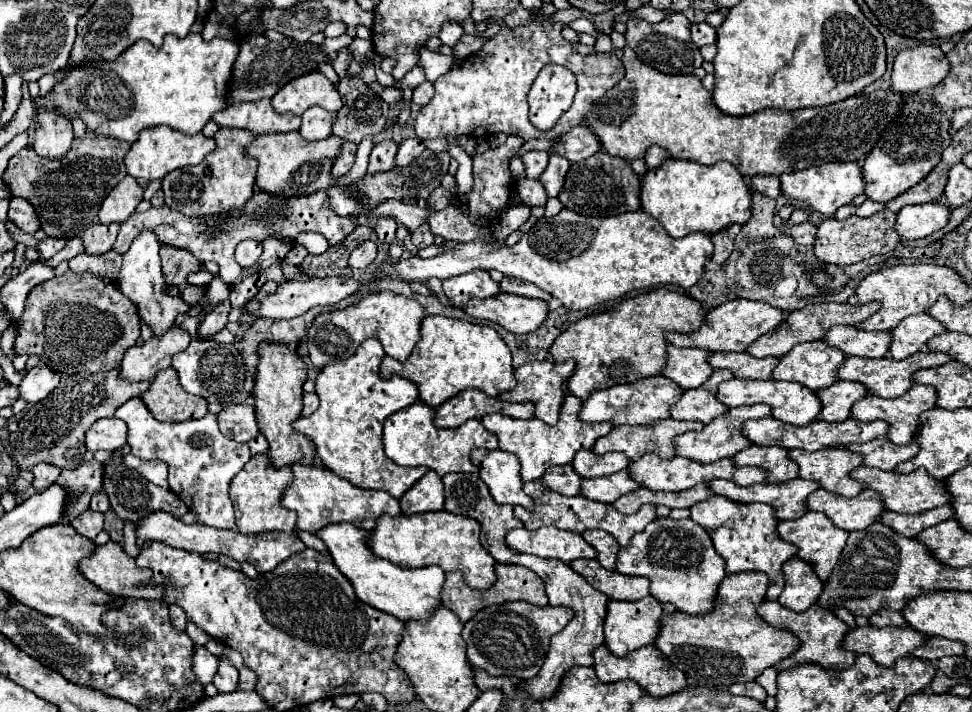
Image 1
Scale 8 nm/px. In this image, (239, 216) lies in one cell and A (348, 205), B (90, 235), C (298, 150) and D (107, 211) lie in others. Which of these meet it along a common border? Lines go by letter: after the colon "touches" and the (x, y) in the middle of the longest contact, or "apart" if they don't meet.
A: touches (334, 209)
B: touches (118, 232)
C: touches (290, 195)
D: touches (128, 218)

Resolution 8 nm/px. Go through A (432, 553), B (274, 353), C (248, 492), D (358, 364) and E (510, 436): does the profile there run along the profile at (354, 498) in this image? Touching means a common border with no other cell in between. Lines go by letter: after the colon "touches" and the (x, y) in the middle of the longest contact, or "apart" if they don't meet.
A: touches (379, 517)
B: touches (302, 463)
C: touches (288, 508)
D: touches (361, 487)
E: apart

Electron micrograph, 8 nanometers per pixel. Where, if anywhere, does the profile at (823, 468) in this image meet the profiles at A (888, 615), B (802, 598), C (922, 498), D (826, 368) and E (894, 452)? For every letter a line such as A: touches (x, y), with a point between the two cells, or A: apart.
A: apart
B: apart
C: touches (856, 478)
D: apart
E: touches (856, 452)

